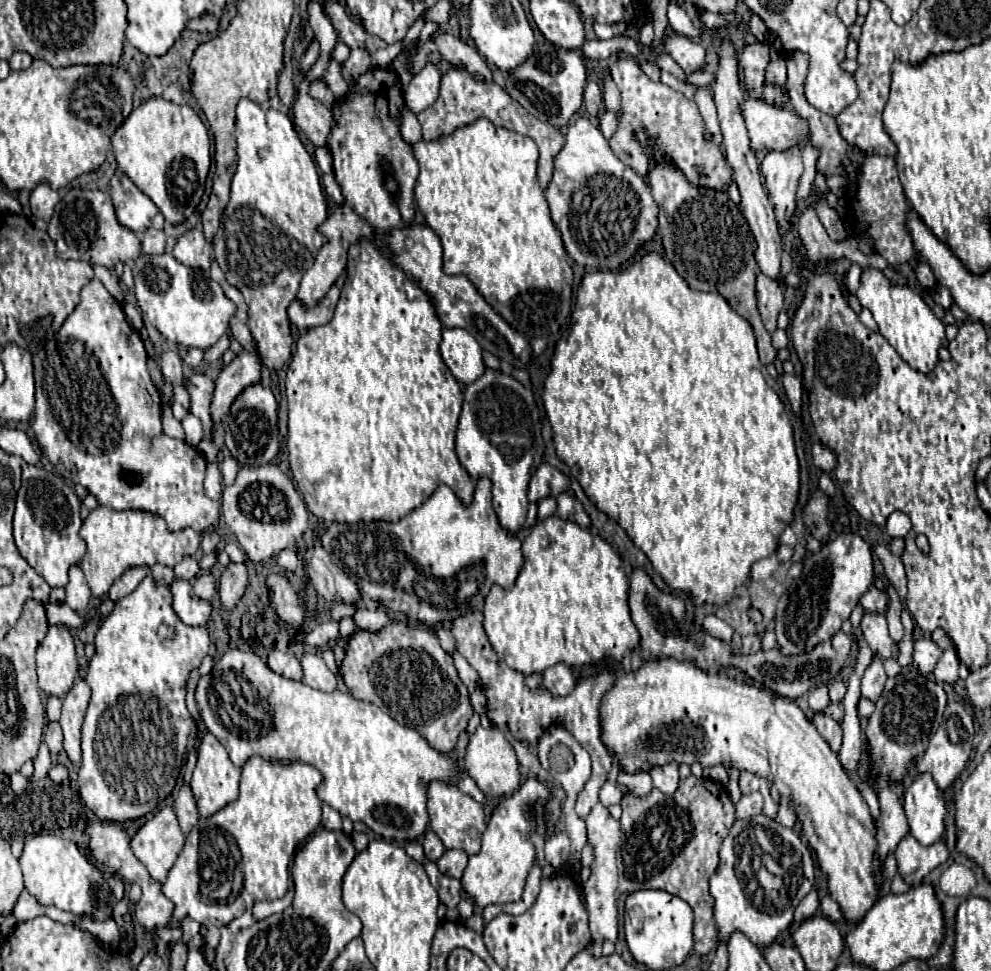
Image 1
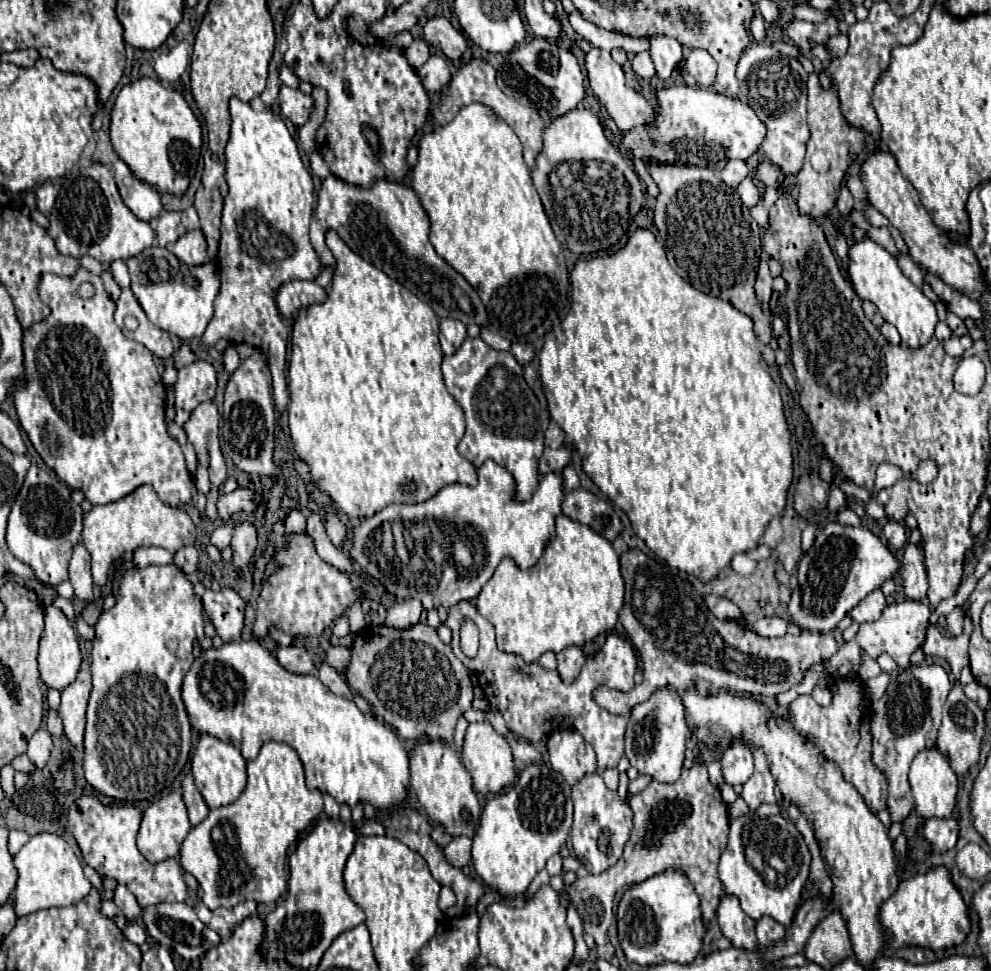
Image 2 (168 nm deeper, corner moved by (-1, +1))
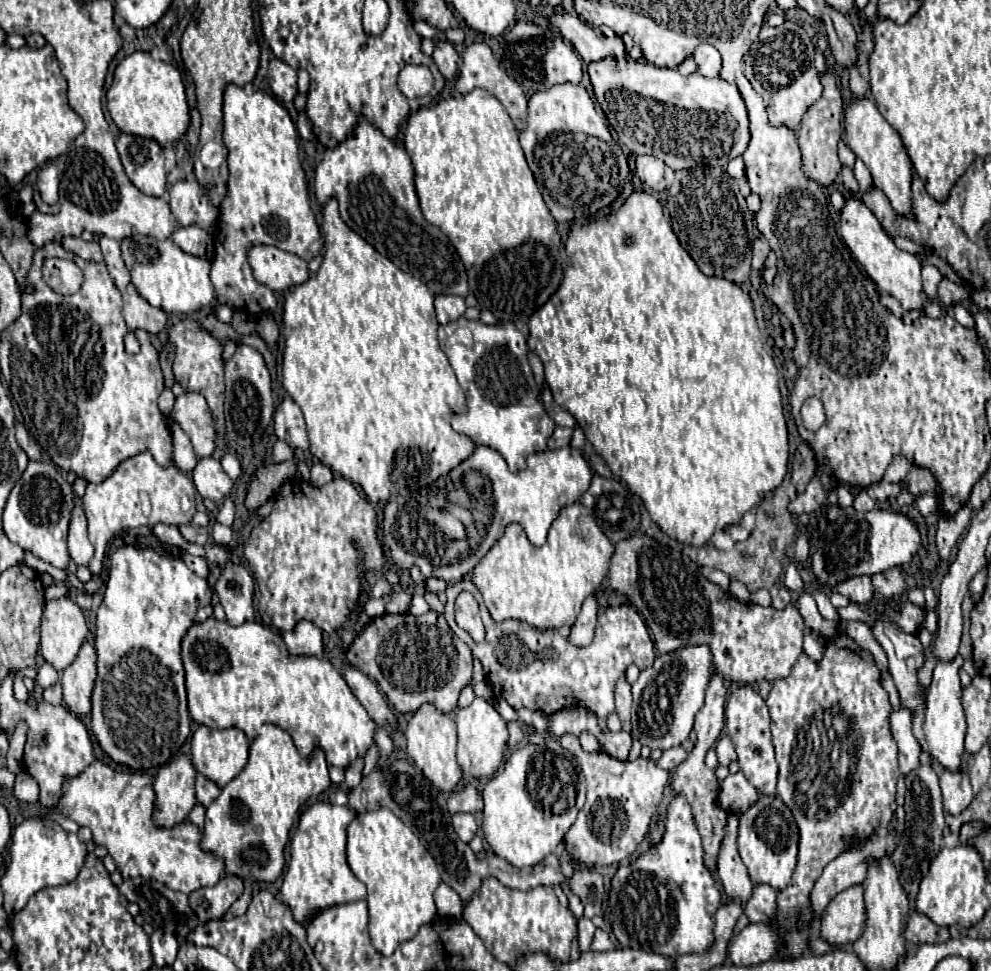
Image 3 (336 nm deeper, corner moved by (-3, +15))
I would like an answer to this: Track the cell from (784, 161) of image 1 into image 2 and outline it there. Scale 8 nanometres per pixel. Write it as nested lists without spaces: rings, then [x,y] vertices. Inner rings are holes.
[[[752,43],[746,47],[738,61],[736,77],[740,83],[740,93],[746,95],[746,103],[758,113],[766,123],[768,133],[762,145],[764,155],[770,163],[776,163],[786,175],[796,175],[804,163],[804,151],[808,141],[806,125],[806,79],[808,73],[792,57],[780,55],[766,43]]]

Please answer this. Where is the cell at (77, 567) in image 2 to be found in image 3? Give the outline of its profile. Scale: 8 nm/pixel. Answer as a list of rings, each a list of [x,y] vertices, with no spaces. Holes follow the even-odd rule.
[[[74,495],[74,509],[72,509],[72,519],[68,529],[68,553],[78,565],[88,565],[88,561],[94,555],[94,547],[88,541],[86,515],[78,495]]]

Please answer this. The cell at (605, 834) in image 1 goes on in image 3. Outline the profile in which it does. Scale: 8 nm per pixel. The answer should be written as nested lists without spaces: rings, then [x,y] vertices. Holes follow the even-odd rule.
[[[572,733],[562,735],[560,745],[576,755],[588,785],[586,803],[564,837],[568,855],[584,867],[612,865],[630,857],[646,837],[652,817],[658,813],[670,773],[642,757],[634,761],[620,761],[604,751],[586,753],[580,747],[578,737]]]

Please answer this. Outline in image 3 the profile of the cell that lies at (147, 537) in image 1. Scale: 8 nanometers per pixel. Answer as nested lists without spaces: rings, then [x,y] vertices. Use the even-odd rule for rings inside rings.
[[[148,451],[128,457],[106,477],[102,483],[88,483],[82,505],[88,519],[88,539],[94,545],[94,557],[88,569],[96,575],[102,569],[108,541],[118,535],[118,531],[134,529],[140,525],[184,525],[190,523],[196,513],[194,503],[194,483],[186,473],[182,473],[172,461],[168,467],[160,467]]]

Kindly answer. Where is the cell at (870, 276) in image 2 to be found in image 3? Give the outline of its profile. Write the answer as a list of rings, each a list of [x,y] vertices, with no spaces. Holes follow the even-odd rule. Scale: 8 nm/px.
[[[850,195],[840,213],[840,235],[850,250],[854,260],[872,277],[872,281],[892,297],[896,297],[904,309],[922,309],[928,301],[922,281],[920,281],[920,259],[894,245],[894,241],[884,233],[876,215],[860,201],[860,197]]]

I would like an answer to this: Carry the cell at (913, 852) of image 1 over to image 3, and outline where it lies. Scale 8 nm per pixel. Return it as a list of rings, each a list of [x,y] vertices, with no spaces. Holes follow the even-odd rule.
[[[946,771],[940,777],[940,787],[942,787],[942,797],[944,797],[944,809],[946,813],[952,813],[952,815],[962,813],[974,797],[970,779],[962,771],[956,771],[956,773]]]

